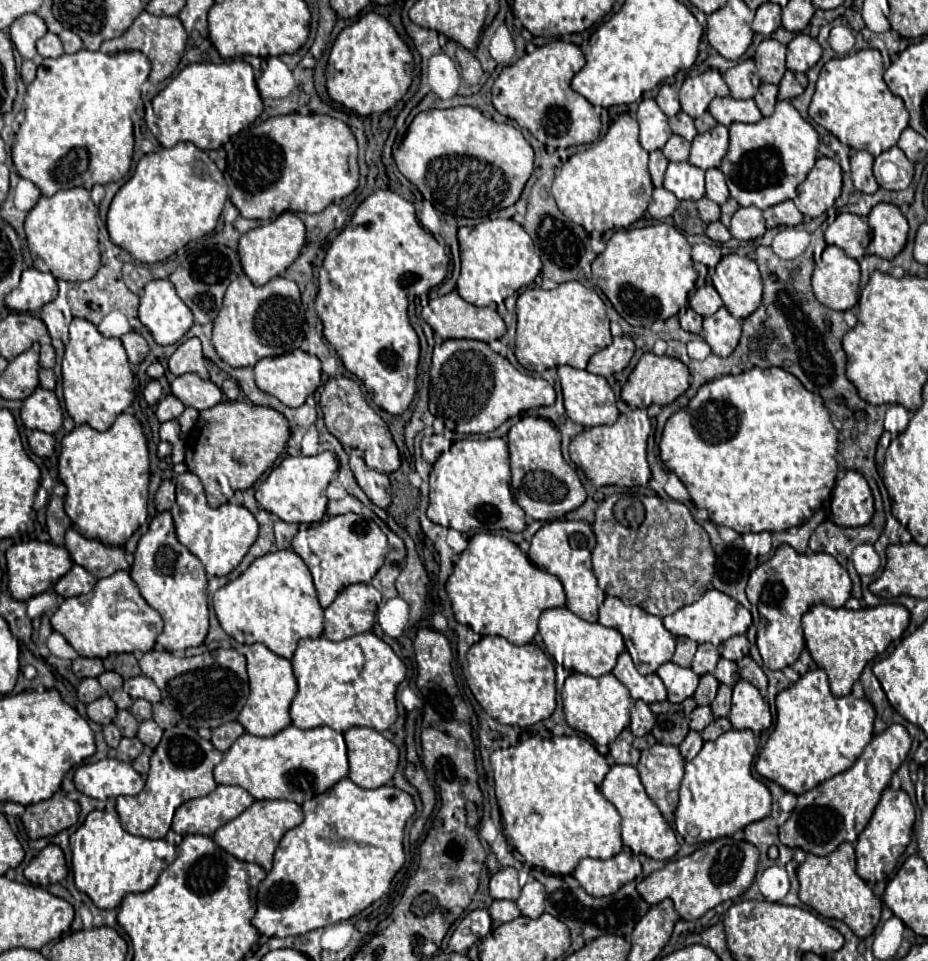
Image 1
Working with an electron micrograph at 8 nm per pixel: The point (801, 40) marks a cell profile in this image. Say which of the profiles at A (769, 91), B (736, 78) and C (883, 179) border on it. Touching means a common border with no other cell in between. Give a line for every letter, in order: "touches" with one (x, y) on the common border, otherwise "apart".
A: apart
B: apart
C: apart

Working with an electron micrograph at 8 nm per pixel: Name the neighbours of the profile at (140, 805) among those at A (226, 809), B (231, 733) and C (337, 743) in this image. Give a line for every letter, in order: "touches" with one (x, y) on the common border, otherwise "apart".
A: touches (188, 801)
B: touches (215, 747)
C: touches (213, 770)

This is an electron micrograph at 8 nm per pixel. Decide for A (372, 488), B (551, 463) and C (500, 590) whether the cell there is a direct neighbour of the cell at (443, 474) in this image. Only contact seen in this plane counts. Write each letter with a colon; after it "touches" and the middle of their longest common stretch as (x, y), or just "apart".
A: apart
B: touches (510, 481)
C: touches (490, 532)

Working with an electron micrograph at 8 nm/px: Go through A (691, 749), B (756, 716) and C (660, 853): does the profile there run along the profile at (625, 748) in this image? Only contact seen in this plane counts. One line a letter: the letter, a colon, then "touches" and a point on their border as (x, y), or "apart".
A: apart
B: apart
C: touches (626, 764)

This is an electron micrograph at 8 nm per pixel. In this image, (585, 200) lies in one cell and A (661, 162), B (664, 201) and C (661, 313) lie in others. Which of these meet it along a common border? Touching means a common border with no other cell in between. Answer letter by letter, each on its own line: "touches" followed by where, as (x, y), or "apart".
A: touches (649, 171)
B: touches (649, 202)
C: touches (620, 229)

